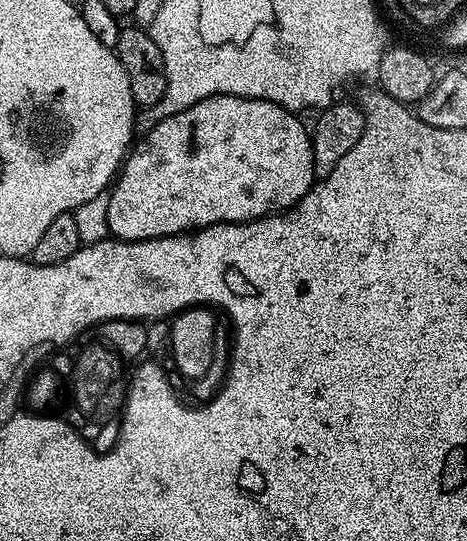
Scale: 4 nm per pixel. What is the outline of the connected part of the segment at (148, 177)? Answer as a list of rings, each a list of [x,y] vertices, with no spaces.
[[[219,95],[203,99],[183,111],[170,117],[164,117],[156,122],[153,129],[145,138],[138,140],[126,156],[111,188],[108,190],[109,203],[107,209],[107,223],[110,234],[118,241],[146,241],[156,237],[175,237],[182,233],[205,229],[208,225],[226,225],[236,221],[254,221],[260,217],[267,217],[271,213],[280,213],[290,209],[313,184],[313,139],[307,125],[300,121],[298,114],[292,109],[284,109],[270,101],[263,99],[247,99],[235,95]]]

